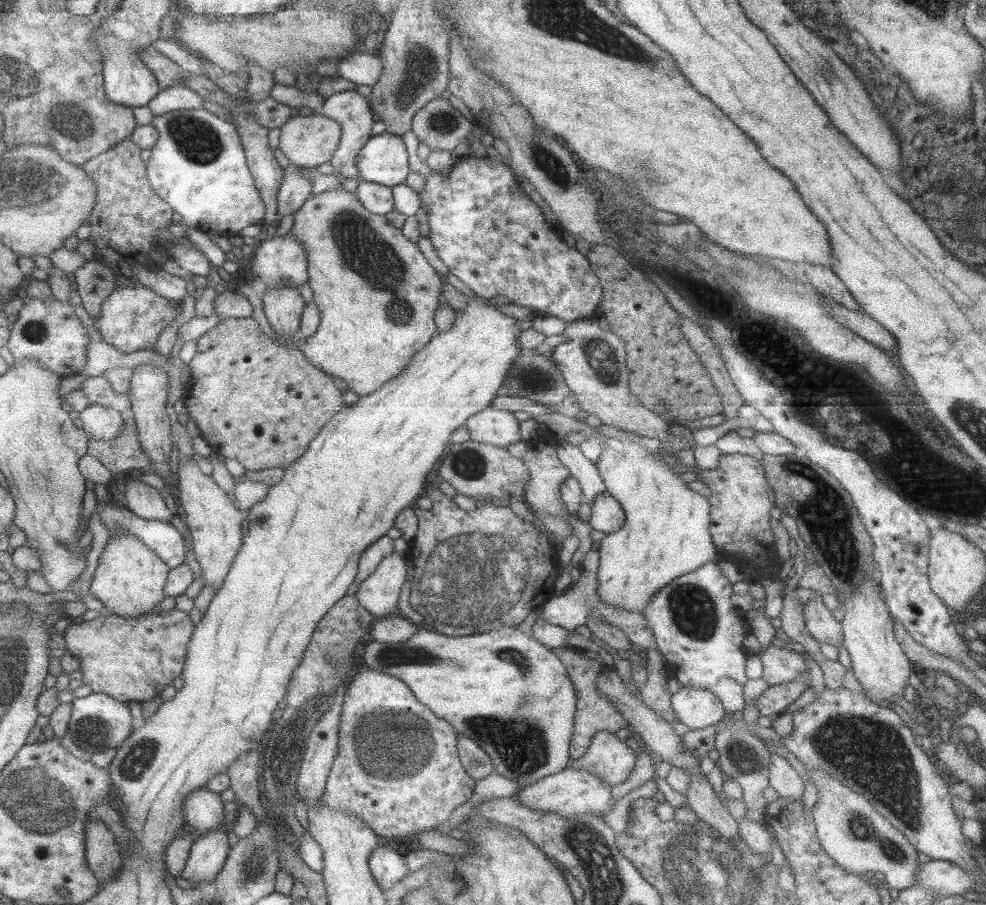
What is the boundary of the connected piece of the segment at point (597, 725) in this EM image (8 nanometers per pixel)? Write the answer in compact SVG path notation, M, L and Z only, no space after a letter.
M558 647L551 649L551 653L561 661L561 665L565 667L567 678L573 685L576 705L574 712L574 723L572 728L572 737L568 748L568 756L571 759L583 756L589 744L591 744L592 736L601 730L615 733L619 728L628 726L626 720L619 714L619 711L606 699L604 694L601 694L596 689L595 679L596 676L602 671L597 661L587 659L587 657L579 657L573 651L566 647Z

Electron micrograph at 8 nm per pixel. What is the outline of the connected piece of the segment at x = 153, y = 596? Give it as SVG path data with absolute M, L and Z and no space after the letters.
M119 531L109 540L101 556L91 583L91 592L103 602L108 613L115 613L123 618L139 618L155 612L167 598L166 587L171 569L156 551L137 539L137 536Z

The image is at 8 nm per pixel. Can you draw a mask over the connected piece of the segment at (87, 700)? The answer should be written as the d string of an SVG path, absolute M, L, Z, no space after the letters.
M92 692L86 697L75 697L72 701L71 719L67 729L74 743L92 755L106 750L117 750L131 736L133 716L127 703L105 693Z

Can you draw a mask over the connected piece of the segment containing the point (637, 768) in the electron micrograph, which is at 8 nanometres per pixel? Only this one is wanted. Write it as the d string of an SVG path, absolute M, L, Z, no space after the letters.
M631 742L636 750L636 761L633 770L629 773L629 776L619 784L612 786L611 789L611 801L617 802L623 799L623 796L627 795L631 791L637 790L642 784L645 784L647 780L654 778L655 771L651 767L651 759L649 755L643 751L643 746L639 742Z

